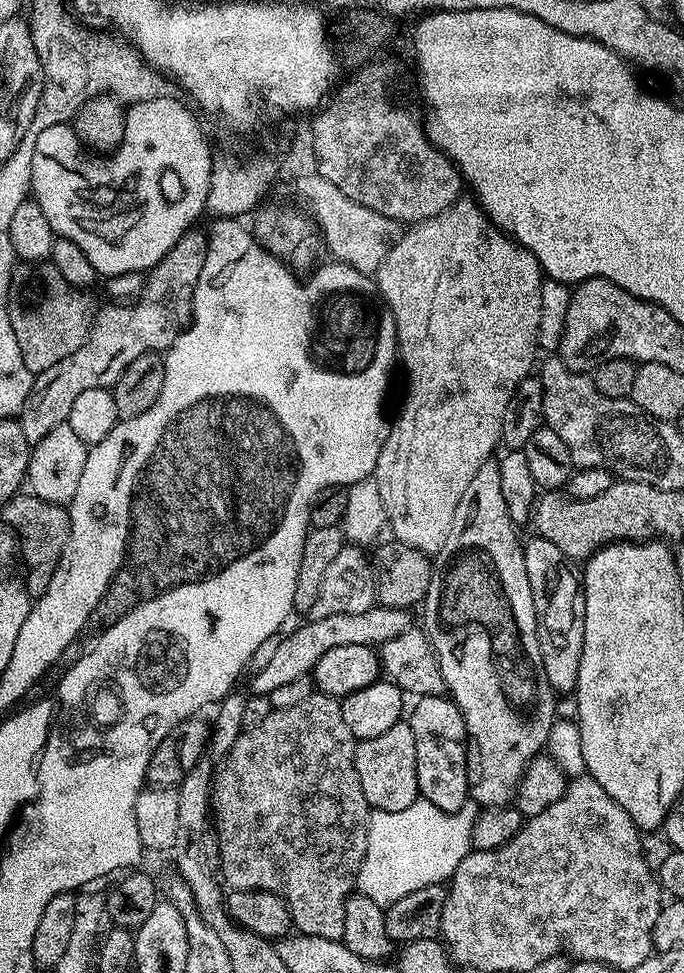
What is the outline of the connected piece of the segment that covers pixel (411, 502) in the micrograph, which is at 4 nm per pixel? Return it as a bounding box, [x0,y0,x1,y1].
[374,198,542,554]

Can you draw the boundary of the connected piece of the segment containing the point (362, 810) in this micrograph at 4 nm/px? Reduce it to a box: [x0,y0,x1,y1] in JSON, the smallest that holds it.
[212,690,370,941]

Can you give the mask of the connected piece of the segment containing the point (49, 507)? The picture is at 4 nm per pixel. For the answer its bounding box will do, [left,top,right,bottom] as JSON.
[3,494,72,598]

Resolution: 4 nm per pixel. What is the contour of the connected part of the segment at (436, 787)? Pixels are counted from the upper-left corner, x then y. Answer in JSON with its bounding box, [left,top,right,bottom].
[406,695,470,812]

